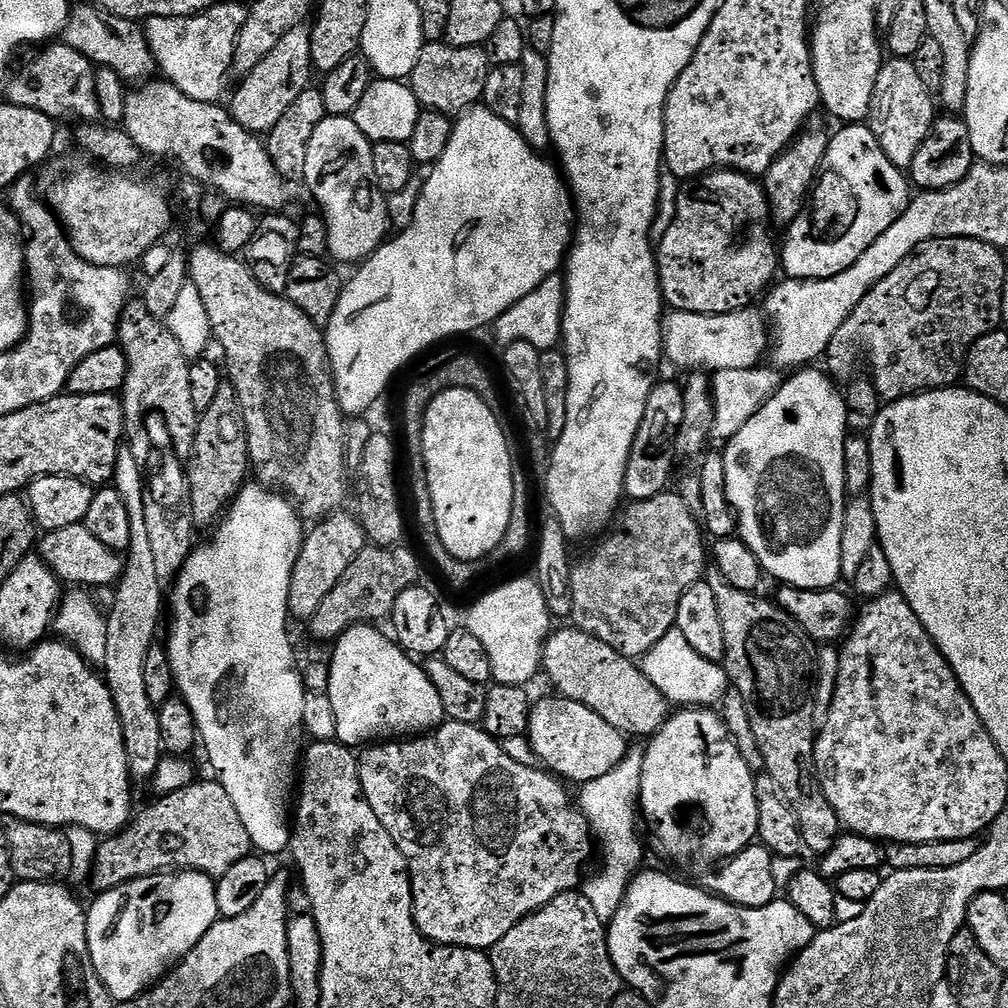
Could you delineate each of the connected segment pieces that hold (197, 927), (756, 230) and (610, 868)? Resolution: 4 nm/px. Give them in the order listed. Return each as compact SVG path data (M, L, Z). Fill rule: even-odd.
M169 870L99 893L87 909L88 949L94 970L113 1001L132 1000L164 979L220 916L213 877Z
M717 170L703 177L705 200L700 200L700 183L699 179L693 178L681 187L678 194L678 214L674 214L670 230L659 237L656 269L660 275L660 293L664 295L665 305L677 312L707 316L740 312L743 308L753 307L752 299L760 291L763 293L778 276L778 244L764 233L764 227L769 227L770 224L764 186L759 179L749 176L747 172ZM743 232L749 232L752 236L746 237L741 244L736 244L736 239Z
M629 745L623 761L614 770L581 785L578 790L580 794L576 796L577 807L586 818L593 839L597 842L599 849L601 846L603 850L603 867L594 882L588 884L586 882L583 885L582 891L585 898L589 899L594 914L597 914L599 920L605 924L617 913L629 882L643 867L644 850L636 836L636 816L638 820L642 765L645 761L644 749L643 745Z

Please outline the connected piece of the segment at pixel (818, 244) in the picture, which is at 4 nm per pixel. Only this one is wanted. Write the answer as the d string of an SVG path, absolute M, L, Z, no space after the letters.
M867 123L846 124L837 129L837 132L831 133L826 158L822 162L820 175L809 195L808 203L804 205L802 214L798 214L796 221L787 225L788 237L785 238L784 244L782 240L782 272L785 277L793 280L821 280L822 278L834 278L834 274L842 274L842 270L846 270L846 266L854 266L854 262L858 262L858 258L862 258L862 254L866 254L866 250L870 250L870 246L874 246L877 238L886 234L886 230L890 230L890 226L894 226L896 219L908 209L909 177L898 166L894 166L894 162L890 162L890 158L886 158L886 154L882 154L882 146L878 146L878 138L874 138L872 129L868 127Z

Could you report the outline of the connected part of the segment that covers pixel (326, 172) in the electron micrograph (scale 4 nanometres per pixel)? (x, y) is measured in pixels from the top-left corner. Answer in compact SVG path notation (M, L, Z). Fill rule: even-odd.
M325 116L318 130L314 130L314 138L310 138L310 151L306 154L306 170L302 180L308 183L313 198L320 203L318 212L324 218L324 233L328 236L328 251L333 261L341 260L352 265L363 262L385 243L389 235L387 199L374 182L372 145L373 141L367 140L362 130L358 130L355 119L346 116Z

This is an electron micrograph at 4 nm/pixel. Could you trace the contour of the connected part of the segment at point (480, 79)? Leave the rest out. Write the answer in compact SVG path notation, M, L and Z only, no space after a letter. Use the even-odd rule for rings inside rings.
M447 42L425 43L410 77L412 93L418 98L421 109L441 112L453 118L483 101L486 78L490 71L488 53L483 47L454 46Z

